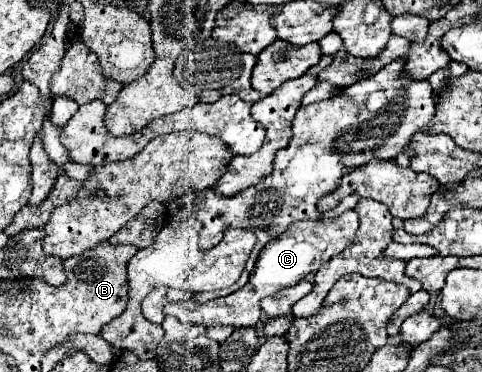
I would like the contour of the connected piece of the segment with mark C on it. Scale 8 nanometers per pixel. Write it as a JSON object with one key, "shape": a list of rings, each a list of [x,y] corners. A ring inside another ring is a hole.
{"shape":[[[354,210],[344,212],[340,218],[336,220],[302,220],[295,222],[278,238],[270,240],[254,266],[254,272],[250,274],[250,280],[246,282],[244,288],[236,290],[230,296],[224,298],[216,298],[204,304],[198,302],[178,302],[178,304],[168,304],[164,308],[164,314],[176,316],[180,322],[190,322],[190,324],[202,324],[204,328],[210,326],[254,326],[260,320],[262,308],[260,302],[266,296],[272,296],[284,288],[290,288],[294,284],[298,284],[300,280],[304,280],[308,274],[314,272],[314,254],[316,258],[324,252],[324,254],[340,254],[346,248],[350,248],[350,244],[354,242],[354,234],[358,230],[358,214]]]}

